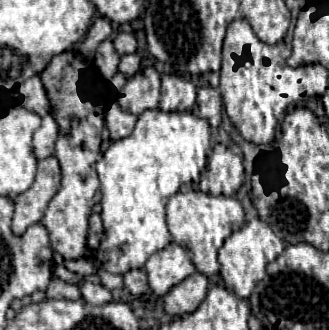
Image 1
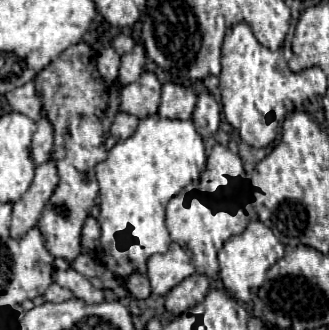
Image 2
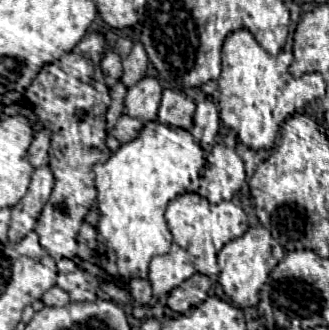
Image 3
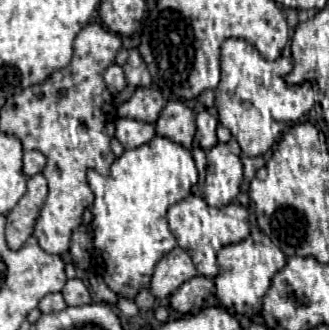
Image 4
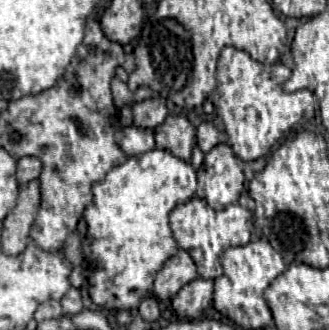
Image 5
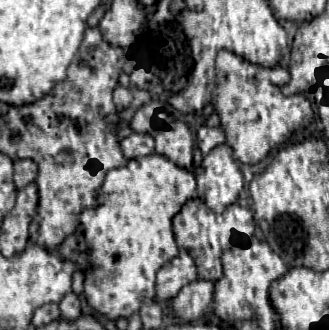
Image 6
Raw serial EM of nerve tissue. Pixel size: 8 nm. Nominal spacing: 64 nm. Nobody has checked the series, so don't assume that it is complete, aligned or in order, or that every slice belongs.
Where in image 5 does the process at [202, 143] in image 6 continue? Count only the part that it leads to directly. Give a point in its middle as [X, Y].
[208, 137]

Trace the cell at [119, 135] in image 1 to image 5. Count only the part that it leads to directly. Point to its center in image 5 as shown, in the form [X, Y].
[136, 142]

